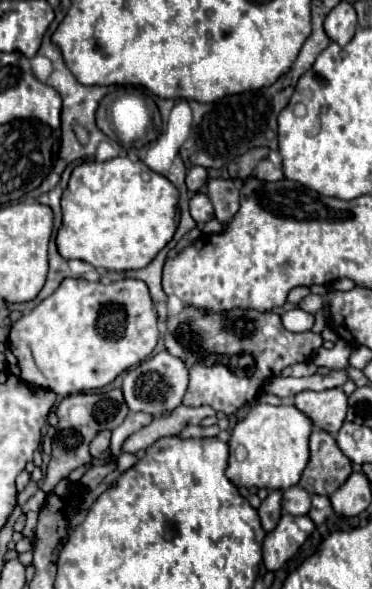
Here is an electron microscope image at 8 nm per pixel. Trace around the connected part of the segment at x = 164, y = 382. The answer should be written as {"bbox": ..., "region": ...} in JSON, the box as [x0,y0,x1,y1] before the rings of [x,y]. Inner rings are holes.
{"bbox":[123,350,187,416],"region":[[[167,350],[147,358],[139,366],[131,368],[123,376],[123,396],[133,412],[149,412],[153,416],[159,416],[163,410],[173,410],[181,404],[183,394],[187,390],[187,368],[185,364],[171,356]]]}

